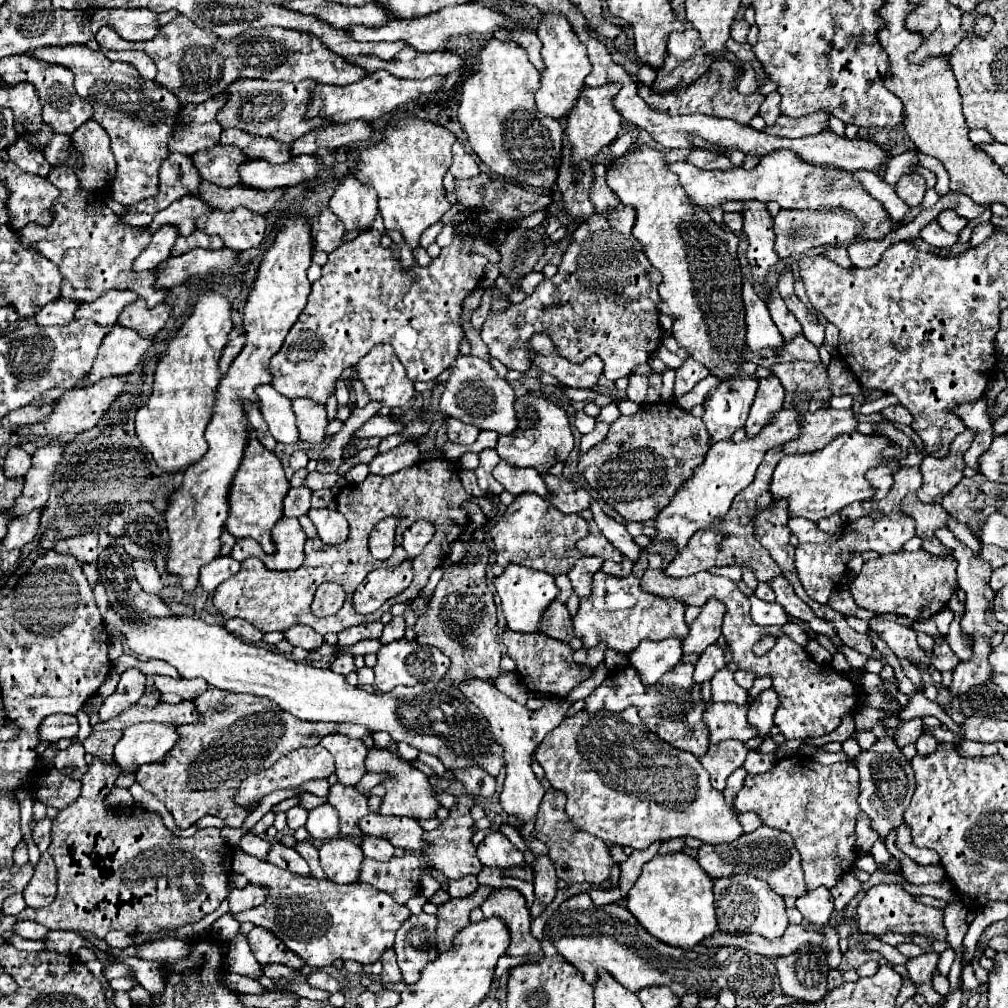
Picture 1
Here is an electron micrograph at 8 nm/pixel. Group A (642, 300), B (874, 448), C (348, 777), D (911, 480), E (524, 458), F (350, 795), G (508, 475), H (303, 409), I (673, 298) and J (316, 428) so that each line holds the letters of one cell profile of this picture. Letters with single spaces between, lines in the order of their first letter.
A
B
C
D
E
F
G
H J
I

